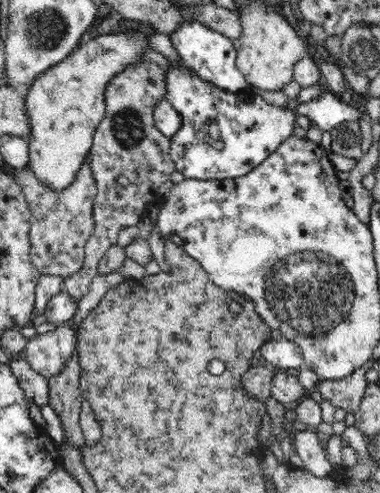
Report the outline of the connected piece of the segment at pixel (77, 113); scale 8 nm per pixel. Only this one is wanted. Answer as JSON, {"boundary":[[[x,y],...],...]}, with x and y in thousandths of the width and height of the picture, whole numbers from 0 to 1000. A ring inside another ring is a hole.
{"boundary":[[[368,65],[305,67],[263,71],[200,93],[192,103],[153,130],[118,142],[89,160],[63,187],[68,237],[79,249],[79,272],[66,280],[74,288],[74,331],[66,341],[89,351],[100,371],[132,379],[155,391],[184,377],[200,353],[224,331],[245,294],[245,272],[276,235],[274,178],[311,146],[321,146],[337,130],[358,130],[374,122],[374,97],[389,97],[382,71]]]}

